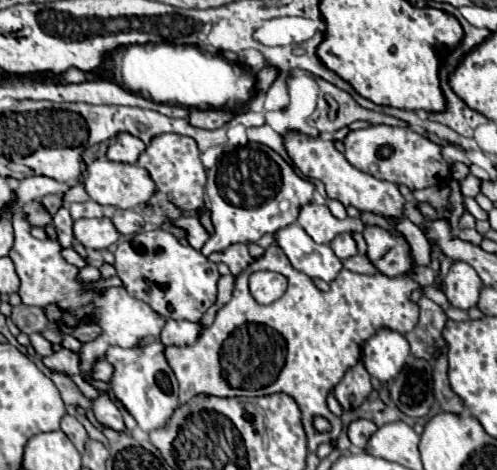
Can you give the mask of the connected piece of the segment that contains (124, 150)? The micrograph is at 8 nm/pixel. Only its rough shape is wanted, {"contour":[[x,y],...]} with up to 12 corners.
{"contour":[[119,133],[109,141],[111,161],[135,163],[145,143]]}

